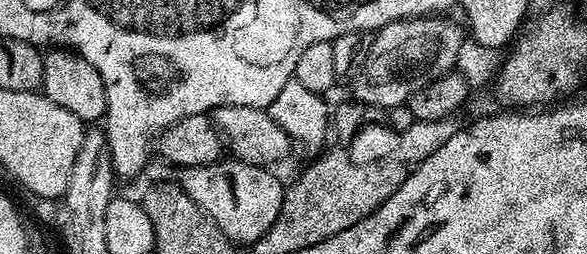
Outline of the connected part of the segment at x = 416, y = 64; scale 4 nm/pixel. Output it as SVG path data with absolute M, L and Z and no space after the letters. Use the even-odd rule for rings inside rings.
M431 16L402 18L374 31L367 47L363 73L357 82L359 87L353 94L354 101L376 108L401 106L410 103L411 96L425 88L425 84L437 80L442 74L452 73L465 41L464 27L446 26L443 22L435 26L434 21L439 22Z

